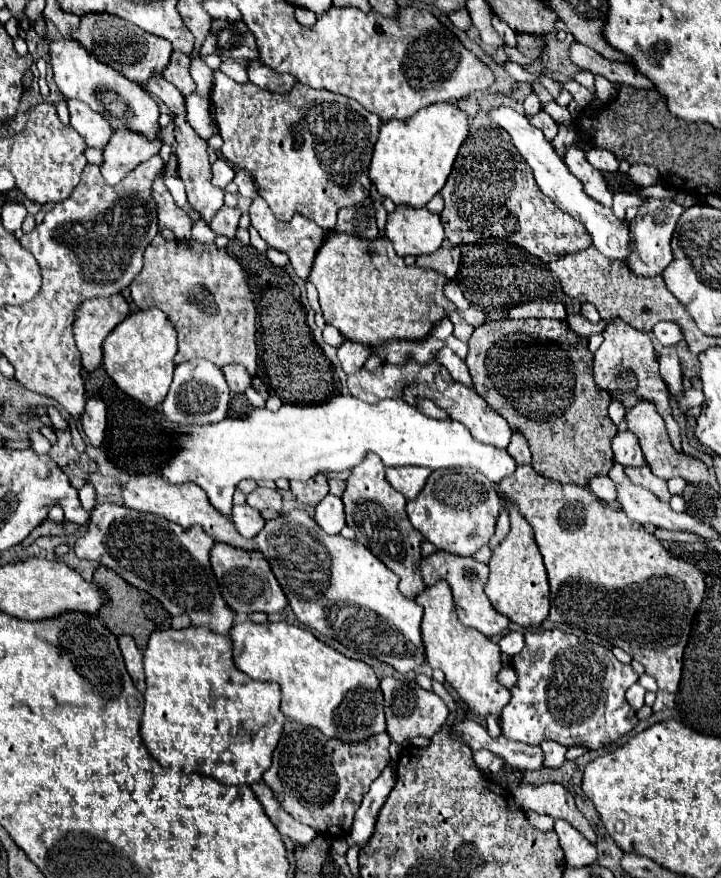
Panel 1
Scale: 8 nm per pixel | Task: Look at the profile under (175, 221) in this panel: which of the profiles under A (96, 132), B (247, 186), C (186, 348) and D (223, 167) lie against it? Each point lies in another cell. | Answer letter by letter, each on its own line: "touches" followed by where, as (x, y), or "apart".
A: apart
B: apart
C: touches (183, 239)
D: apart

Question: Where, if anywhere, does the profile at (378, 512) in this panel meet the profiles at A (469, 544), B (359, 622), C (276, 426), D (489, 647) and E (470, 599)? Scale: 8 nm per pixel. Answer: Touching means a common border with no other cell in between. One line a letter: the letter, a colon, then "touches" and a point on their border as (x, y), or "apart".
A: touches (412, 524)
B: touches (386, 567)
C: touches (366, 456)
D: touches (419, 593)
E: touches (421, 573)

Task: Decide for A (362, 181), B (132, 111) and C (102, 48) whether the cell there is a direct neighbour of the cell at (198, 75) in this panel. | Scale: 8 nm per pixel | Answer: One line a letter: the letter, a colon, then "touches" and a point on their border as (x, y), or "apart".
A: touches (211, 83)
B: apart
C: apart

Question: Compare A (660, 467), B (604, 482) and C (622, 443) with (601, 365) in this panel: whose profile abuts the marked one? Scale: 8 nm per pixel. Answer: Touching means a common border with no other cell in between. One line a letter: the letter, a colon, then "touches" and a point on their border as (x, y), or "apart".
A: touches (662, 419)
B: apart
C: apart

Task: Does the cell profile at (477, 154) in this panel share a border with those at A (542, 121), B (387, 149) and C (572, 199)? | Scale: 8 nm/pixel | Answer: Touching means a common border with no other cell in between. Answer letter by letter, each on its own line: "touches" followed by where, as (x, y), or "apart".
A: apart
B: touches (455, 157)
C: touches (535, 179)

